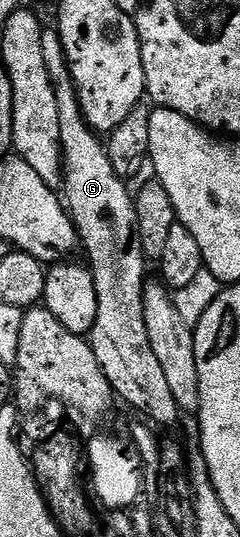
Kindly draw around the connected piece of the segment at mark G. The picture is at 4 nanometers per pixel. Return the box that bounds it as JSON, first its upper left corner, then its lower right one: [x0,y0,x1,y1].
[42,27,180,425]

